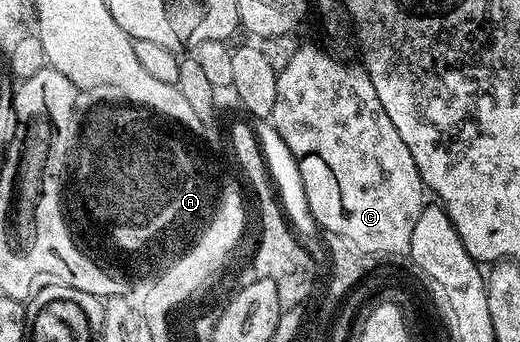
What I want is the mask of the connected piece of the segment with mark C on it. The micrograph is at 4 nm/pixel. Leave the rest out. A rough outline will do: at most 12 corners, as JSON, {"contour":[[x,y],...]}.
{"contour":[[305,42],[270,122],[327,234],[410,252],[426,188],[368,72]]}

